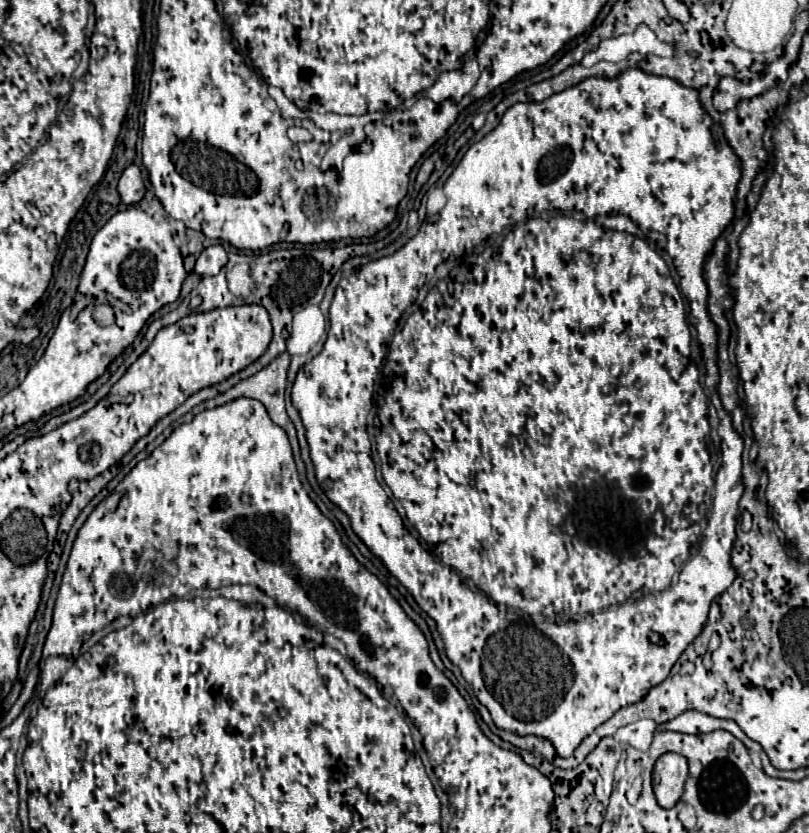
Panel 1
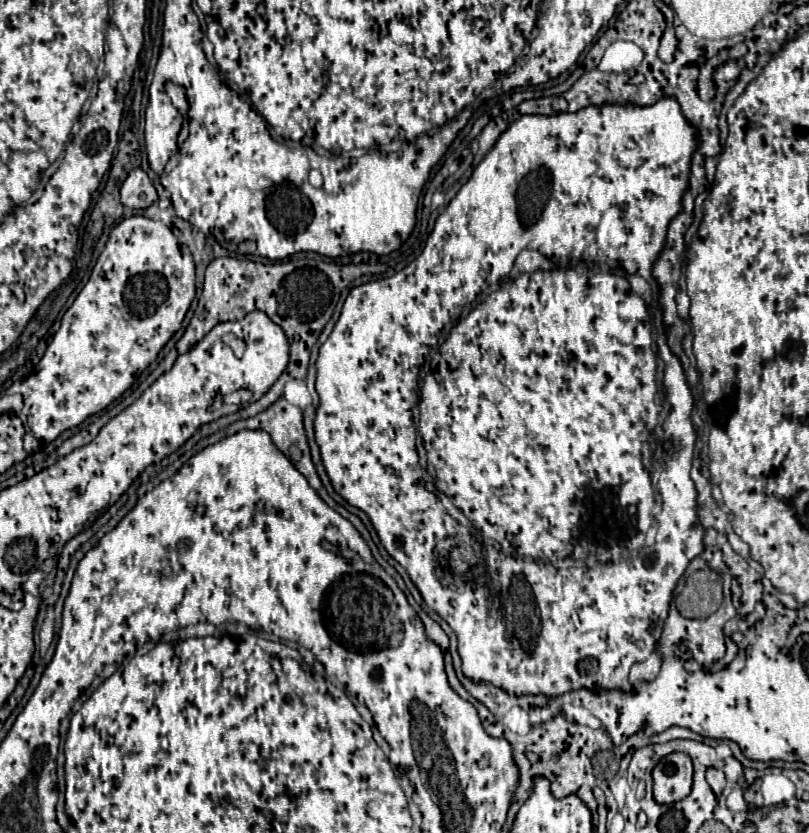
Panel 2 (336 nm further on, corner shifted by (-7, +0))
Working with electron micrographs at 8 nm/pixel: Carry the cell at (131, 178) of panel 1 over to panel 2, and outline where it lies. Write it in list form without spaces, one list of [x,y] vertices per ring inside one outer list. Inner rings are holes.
[[[134,168],[120,188],[120,202],[130,210],[144,210],[156,200],[158,200],[158,194],[148,174],[140,168]]]

